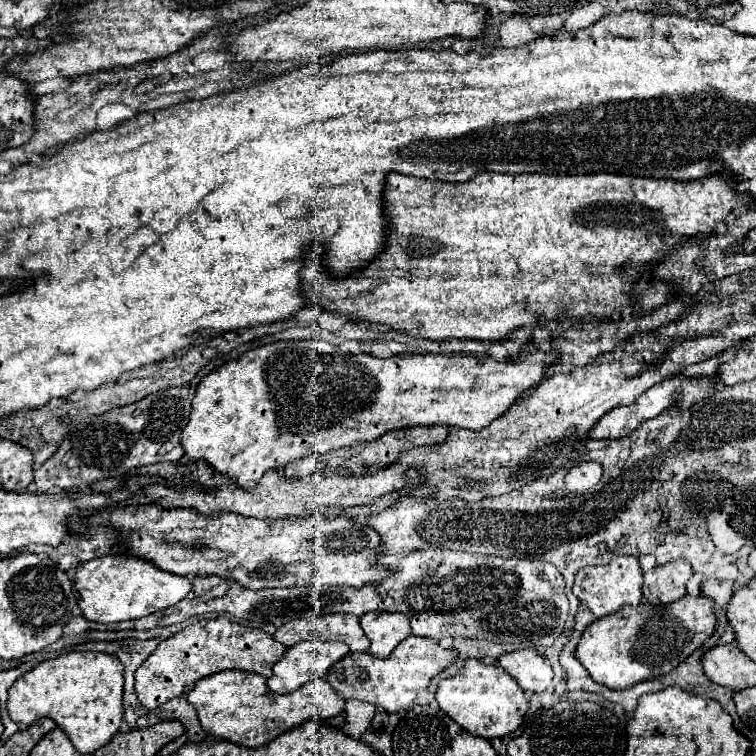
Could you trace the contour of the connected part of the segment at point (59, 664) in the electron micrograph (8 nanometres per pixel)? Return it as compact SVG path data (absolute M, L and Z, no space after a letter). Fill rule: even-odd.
M69 652L59 658L41 662L19 680L15 680L15 684L9 688L7 712L19 728L27 728L41 718L51 718L69 736L79 752L91 754L105 746L117 734L123 722L123 666L115 656L103 652Z

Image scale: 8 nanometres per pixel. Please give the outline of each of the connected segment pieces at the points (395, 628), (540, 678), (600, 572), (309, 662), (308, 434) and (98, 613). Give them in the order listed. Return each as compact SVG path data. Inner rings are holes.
M367 612L361 618L361 628L371 640L369 654L375 658L389 656L397 644L411 636L409 618L401 612Z
M533 648L503 654L499 658L499 664L505 672L509 672L513 678L517 678L517 682L525 690L543 692L543 688L539 688L539 686L551 684L551 672L549 672L551 666L547 666L545 658L541 654L537 654Z
M619 556L605 566L583 568L573 586L573 594L593 612L595 618L603 618L615 614L623 606L637 606L641 602L641 586L643 586L643 572L635 556Z
M301 642L291 646L285 656L273 666L273 676L267 686L275 694L287 694L299 686L325 676L331 664L349 652L345 642Z
M285 340L285 342L273 342L265 344L259 348L253 348L245 354L241 354L237 360L229 360L223 366L211 370L197 386L195 398L191 402L191 418L181 432L181 446L183 452L191 460L205 460L213 470L219 474L233 478L243 490L253 490L255 484L261 480L261 476L267 470L277 470L287 466L293 460L299 460L303 456L315 456L315 454L325 454L337 448L349 448L355 444L367 444L391 430L401 430L401 428L411 428L411 426L455 426L455 428L467 428L467 430L483 430L489 426L495 418L499 418L525 390L537 386L543 376L547 374L547 366L557 362L557 352L541 352L529 346L519 360L509 360L509 362L499 362L491 356L433 356L433 354L415 354L415 356L393 356L393 358L375 358L369 354L349 354L341 352L337 346L331 346L321 340Z
M107 554L101 558L93 558L85 564L79 564L67 570L69 578L79 592L79 608L83 616L91 622L121 622L149 616L153 612L165 610L185 598L191 590L191 580L185 576L169 574L159 570L147 560L129 556L129 554Z

